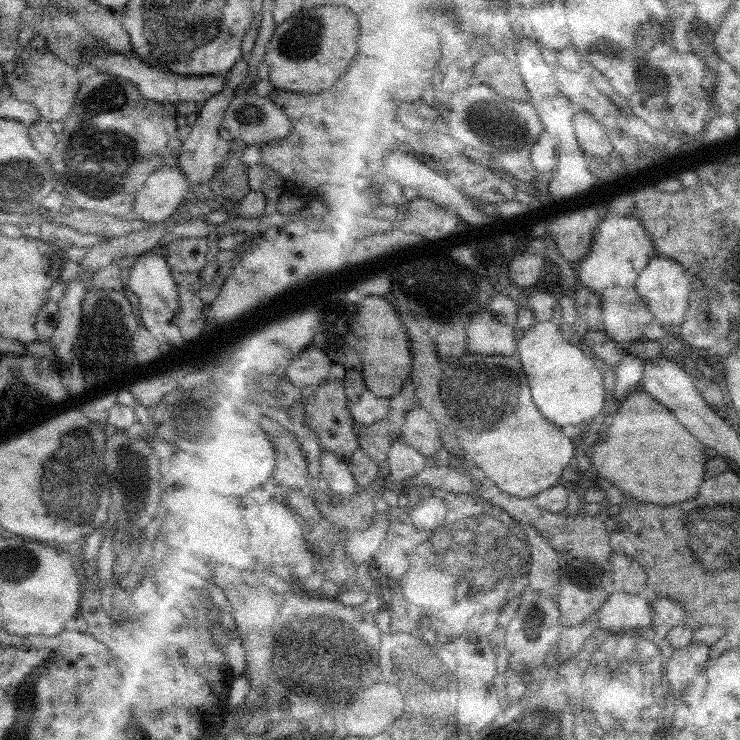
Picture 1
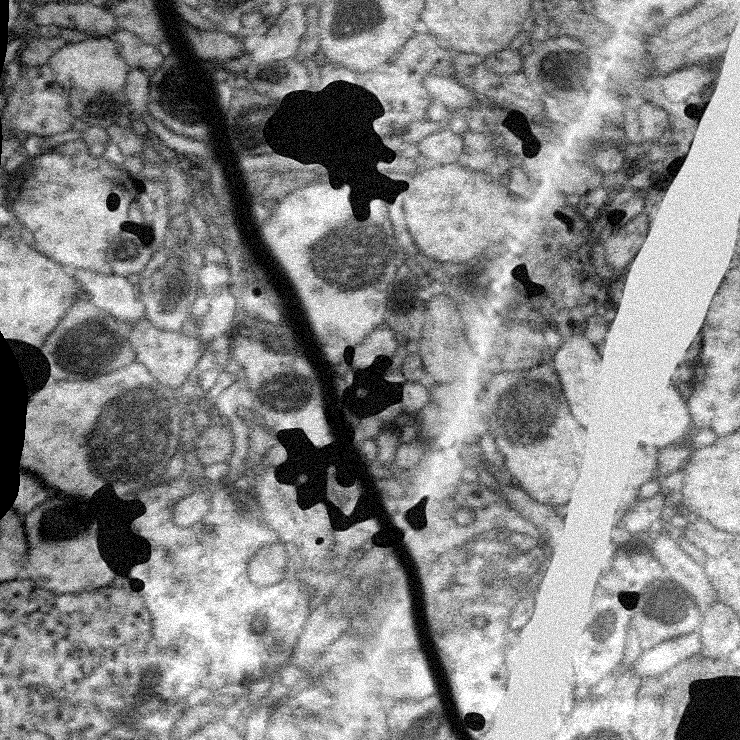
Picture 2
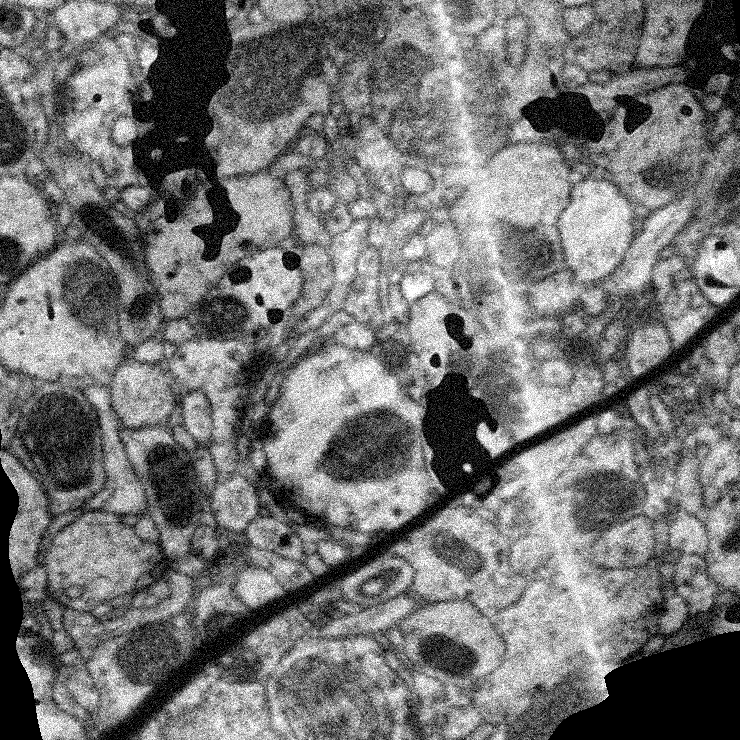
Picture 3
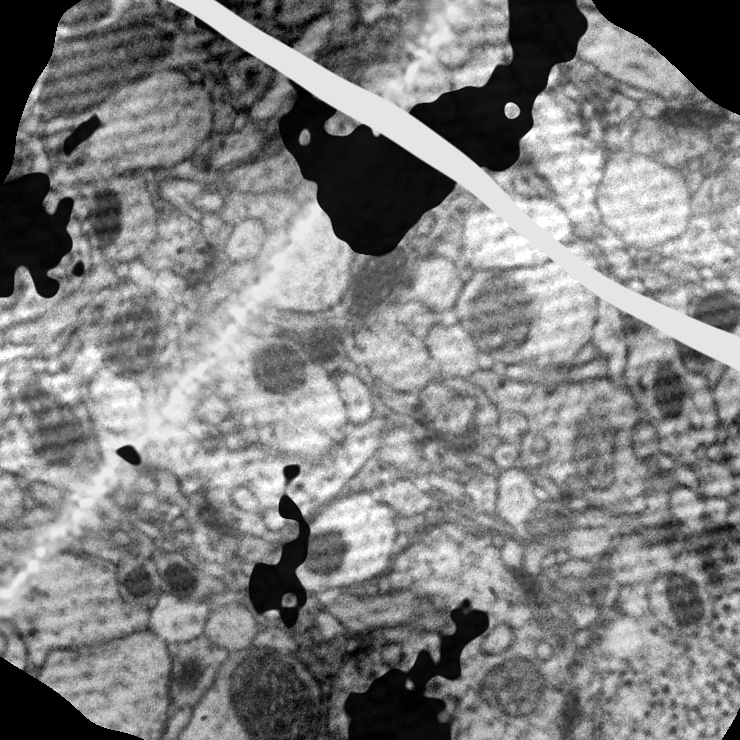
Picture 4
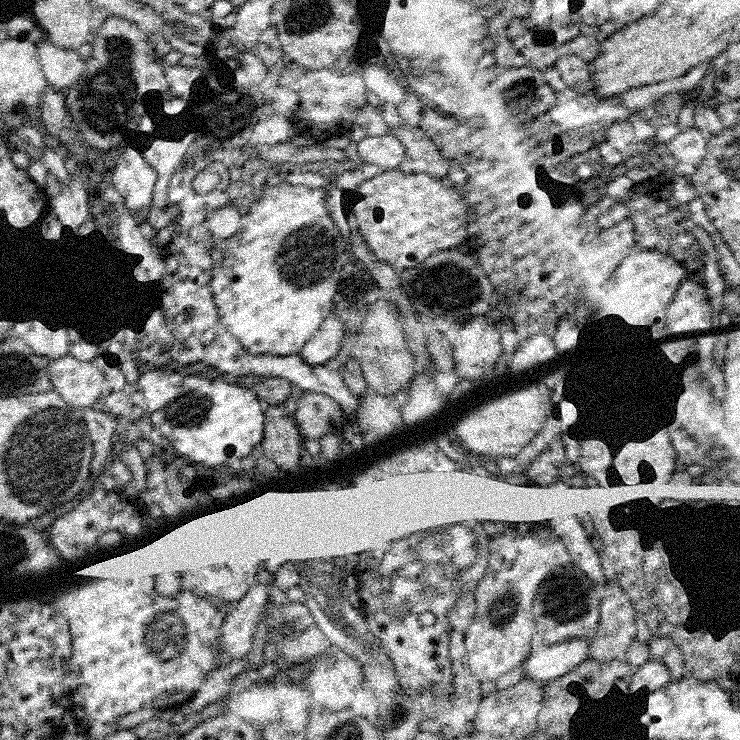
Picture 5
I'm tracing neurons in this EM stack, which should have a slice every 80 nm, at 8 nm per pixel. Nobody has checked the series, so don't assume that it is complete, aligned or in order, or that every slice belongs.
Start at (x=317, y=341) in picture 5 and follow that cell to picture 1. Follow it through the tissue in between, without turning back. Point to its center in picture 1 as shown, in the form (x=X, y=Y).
(x=312, y=367)

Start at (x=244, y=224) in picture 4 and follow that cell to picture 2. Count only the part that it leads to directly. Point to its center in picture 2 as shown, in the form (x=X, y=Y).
(x=442, y=148)

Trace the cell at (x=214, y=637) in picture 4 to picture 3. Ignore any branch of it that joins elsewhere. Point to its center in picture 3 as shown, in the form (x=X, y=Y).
(x=140, y=395)

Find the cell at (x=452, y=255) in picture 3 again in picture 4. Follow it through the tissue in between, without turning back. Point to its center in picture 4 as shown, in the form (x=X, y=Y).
(x=453, y=349)

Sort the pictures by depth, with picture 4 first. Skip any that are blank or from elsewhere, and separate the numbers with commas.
4, 5, 2, 1, 3

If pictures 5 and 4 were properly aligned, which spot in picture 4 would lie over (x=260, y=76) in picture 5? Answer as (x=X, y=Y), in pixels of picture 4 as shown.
(x=127, y=290)

